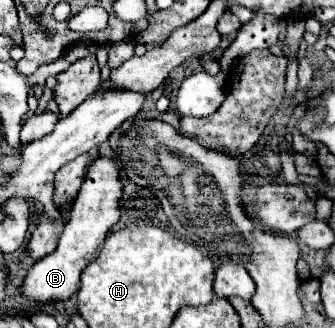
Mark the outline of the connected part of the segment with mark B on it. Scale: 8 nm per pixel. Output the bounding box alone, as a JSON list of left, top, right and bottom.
[22,156,124,304]

